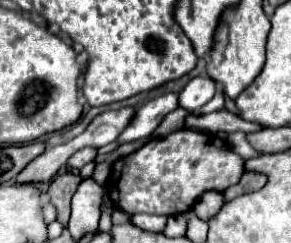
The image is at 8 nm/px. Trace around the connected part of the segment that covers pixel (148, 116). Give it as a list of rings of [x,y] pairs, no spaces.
[[[169,92],[163,94],[159,98],[153,98],[149,102],[145,102],[135,118],[131,120],[131,124],[127,126],[127,130],[123,130],[123,134],[119,136],[119,144],[131,142],[131,140],[139,140],[145,138],[149,134],[155,132],[155,128],[159,126],[159,122],[173,110],[179,108],[179,94],[177,92]]]

